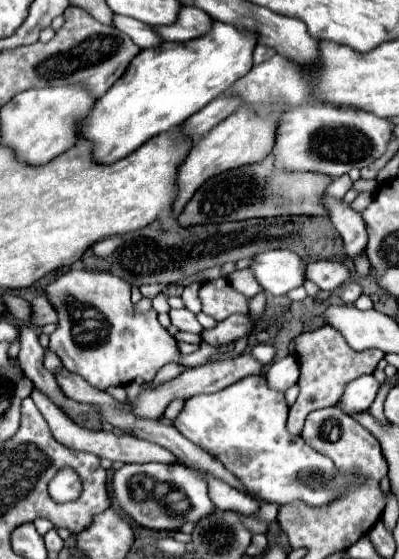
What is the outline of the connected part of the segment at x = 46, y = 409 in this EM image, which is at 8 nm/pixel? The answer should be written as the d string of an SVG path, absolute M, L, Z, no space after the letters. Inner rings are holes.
M37 388L33 390L31 398L33 398L35 406L39 408L39 412L45 416L53 438L57 442L61 442L63 446L69 446L69 448L73 448L77 452L91 452L91 454L95 454L99 458L107 458L111 462L139 462L139 464L143 464L143 462L173 464L175 462L175 456L169 450L161 448L161 446L157 446L153 442L147 442L147 440L141 440L141 438L135 438L135 436L127 436L127 434L115 434L115 432L91 432L91 430L85 430L85 428L77 426L75 422L65 418L65 414L57 406L53 406L53 402L43 392L39 392Z

